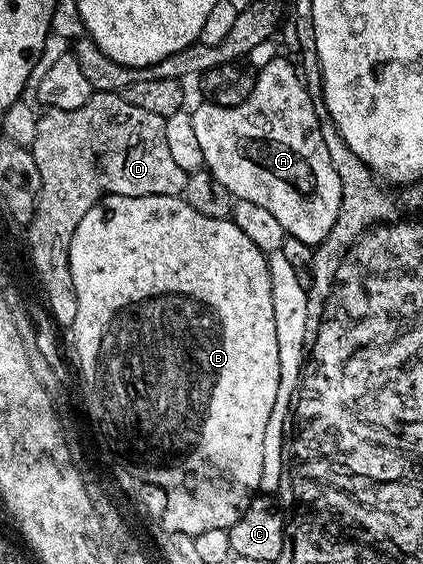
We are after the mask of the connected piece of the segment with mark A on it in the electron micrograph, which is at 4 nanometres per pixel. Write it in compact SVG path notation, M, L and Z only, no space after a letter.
M273 59L261 72L259 70L256 72L251 97L247 97L247 101L243 101L238 107L220 107L205 101L202 102L202 107L192 108L191 111L193 124L195 125L195 137L199 140L199 149L203 149L205 167L216 177L219 185L227 188L232 193L234 200L242 199L243 201L252 201L254 205L263 205L263 209L267 209L275 217L275 221L279 221L279 225L283 225L288 238L303 241L312 248L321 243L323 237L327 237L327 233L331 231L331 225L335 225L335 217L339 217L339 205L341 204L339 173L335 173L335 165L331 165L327 145L323 142L323 133L319 133L319 121L315 117L313 100L314 96L309 95L308 89L301 84L296 69L285 59Z

